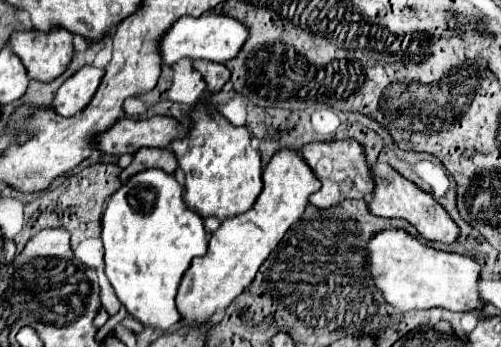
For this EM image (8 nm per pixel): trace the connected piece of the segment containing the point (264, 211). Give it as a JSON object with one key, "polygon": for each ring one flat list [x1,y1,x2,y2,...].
{"polygon":[[279,148,267,168,263,170,263,192,255,200,253,208,245,214,221,222,211,234,207,254,191,262,185,272,179,292,177,308,181,312,183,326,207,326,217,310,225,310,255,278,263,260,281,242,285,232,301,220,309,196,321,188,319,178,309,170,309,164,295,148]]}

